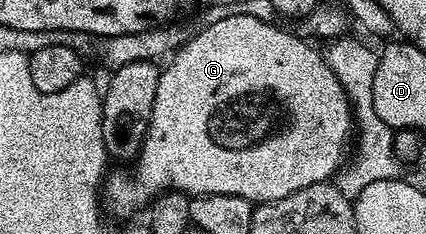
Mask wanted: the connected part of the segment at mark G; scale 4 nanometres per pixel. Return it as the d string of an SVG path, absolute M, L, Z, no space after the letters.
M240 16L240 17L228 17L221 19L220 22L215 22L212 25L206 27L199 27L199 32L195 31L191 35L190 39L182 45L182 47L173 53L172 60L174 64L170 64L167 68L161 69L158 77L158 85L156 86L156 102L154 103L154 113L150 115L150 128L146 132L146 137L142 139L142 148L138 151L136 159L133 161L132 167L134 167L134 176L129 176L126 172L114 172L111 171L109 175L105 177L102 185L101 195L104 197L104 208L107 213L110 212L114 216L130 216L133 212L138 212L147 207L150 201L154 197L158 196L162 192L169 192L171 190L175 192L184 192L187 196L193 198L196 196L211 196L212 194L232 194L233 196L239 196L245 200L251 202L261 202L264 200L275 200L276 198L288 198L288 194L292 194L296 190L300 190L304 186L312 186L313 184L324 184L327 183L343 167L344 161L342 159L346 156L346 143L350 140L350 127L353 129L356 124L356 117L352 111L352 100L351 97L346 95L346 92L342 89L342 83L336 78L336 74L332 69L326 65L326 57L321 51L318 52L313 48L313 43L307 42L302 39L299 35L293 31L285 32L282 28L277 28L277 23L270 23L268 21L261 21L258 18Z

